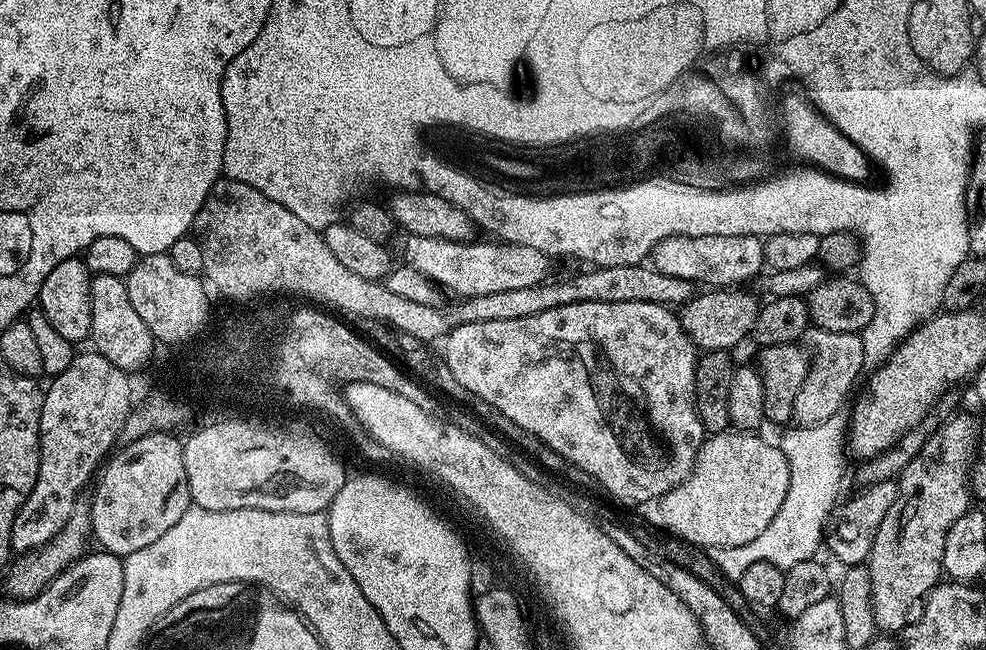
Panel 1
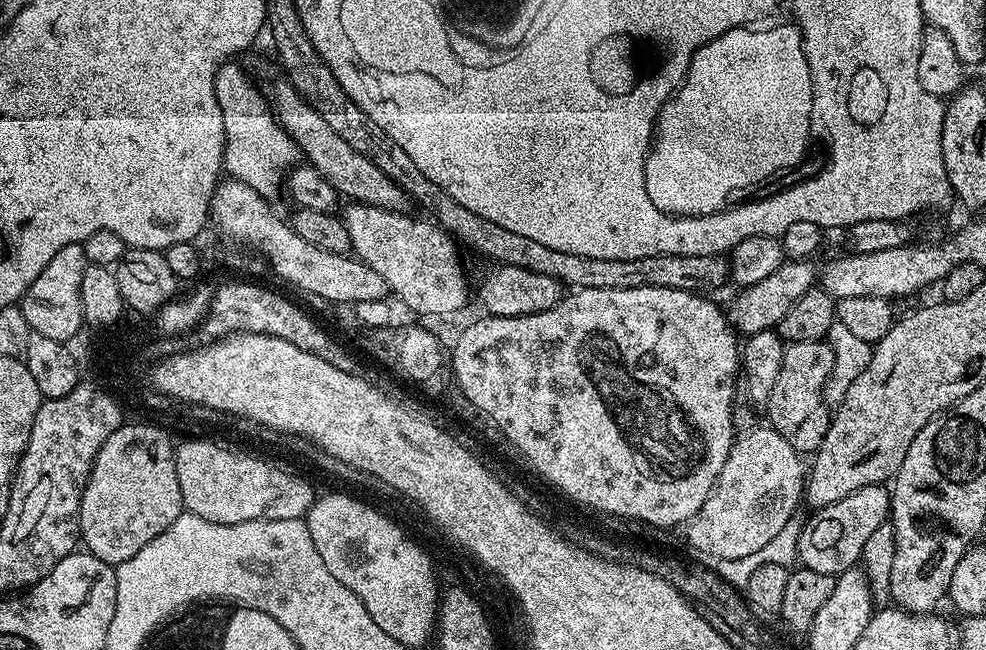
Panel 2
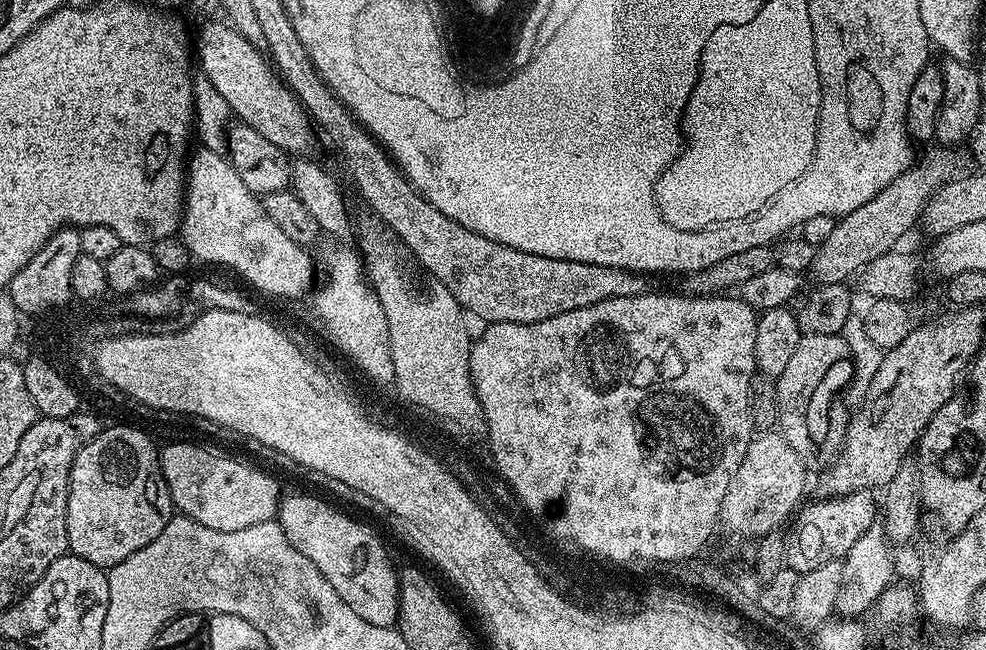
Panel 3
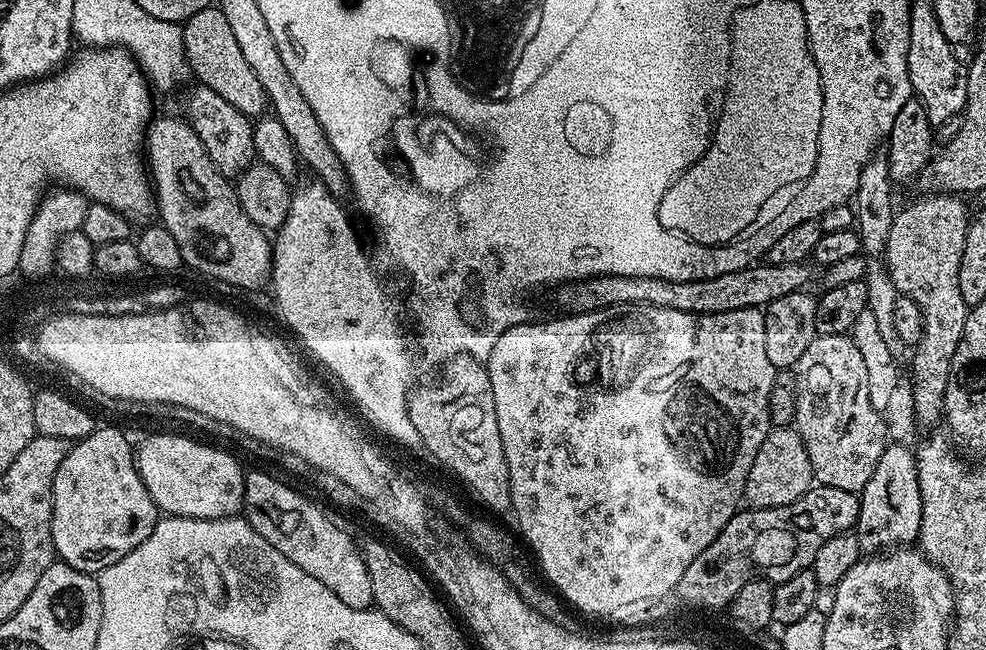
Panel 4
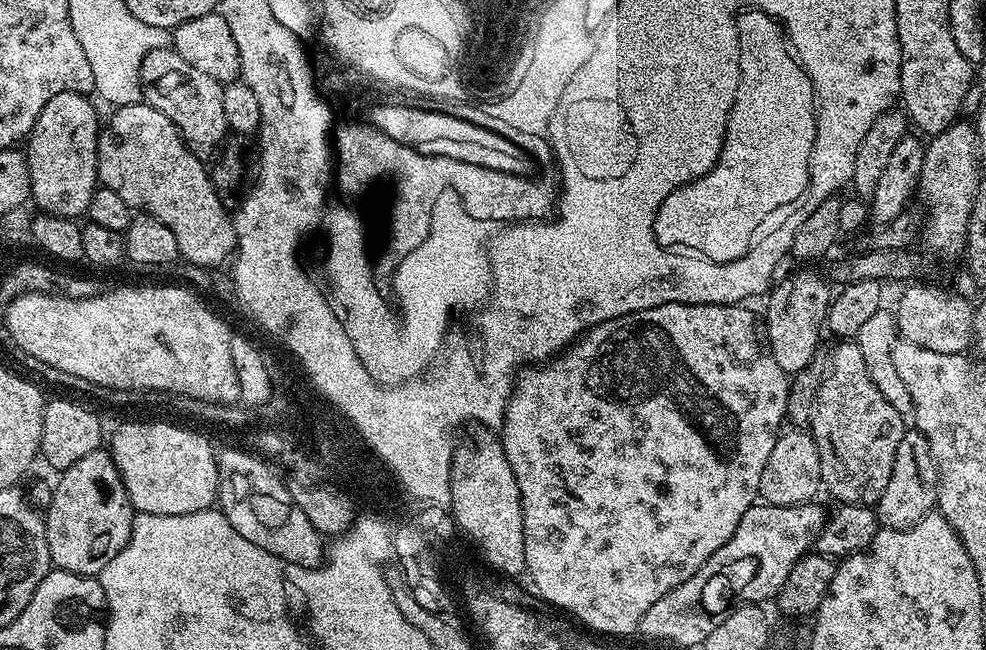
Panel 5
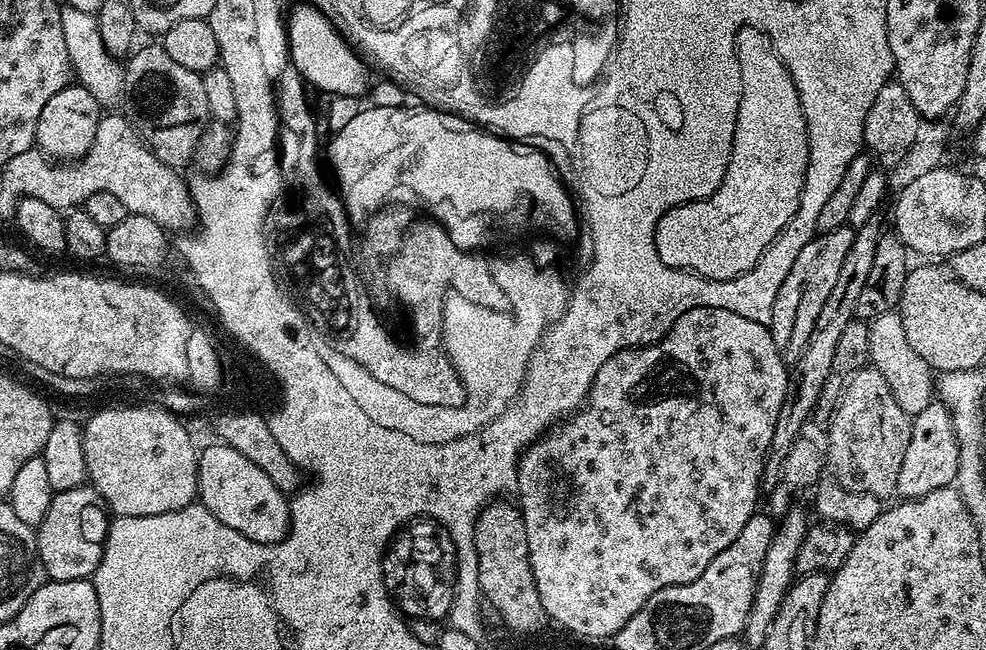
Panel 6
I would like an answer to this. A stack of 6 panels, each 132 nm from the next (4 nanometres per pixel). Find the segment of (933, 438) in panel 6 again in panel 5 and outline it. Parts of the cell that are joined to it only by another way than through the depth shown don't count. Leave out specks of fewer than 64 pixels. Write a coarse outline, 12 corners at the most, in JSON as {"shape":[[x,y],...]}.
{"shape":[[905,431],[876,505],[885,528],[933,511],[940,484],[921,432]]}

